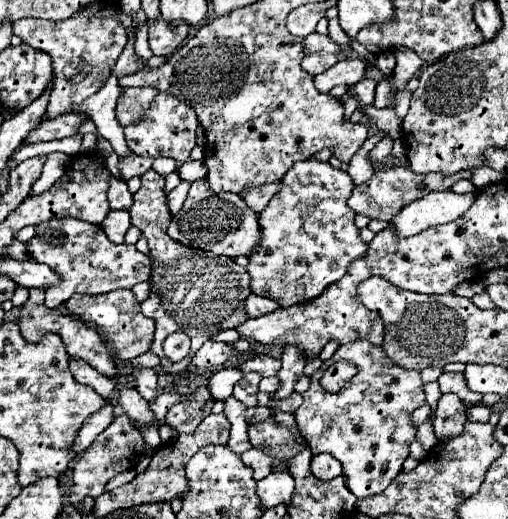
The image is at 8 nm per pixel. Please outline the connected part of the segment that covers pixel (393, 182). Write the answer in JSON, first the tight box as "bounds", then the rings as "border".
{"bounds":[348,166,472,222],"border":[[[386,166],[374,172],[374,176],[362,184],[356,186],[352,190],[352,196],[348,198],[348,206],[356,212],[356,214],[364,214],[368,218],[376,218],[376,220],[386,220],[390,222],[390,218],[400,212],[406,204],[430,194],[430,192],[438,192],[438,190],[448,190],[454,182],[462,180],[462,178],[472,178],[472,172],[456,172],[452,176],[436,176],[436,174],[414,174],[408,166]]]}

